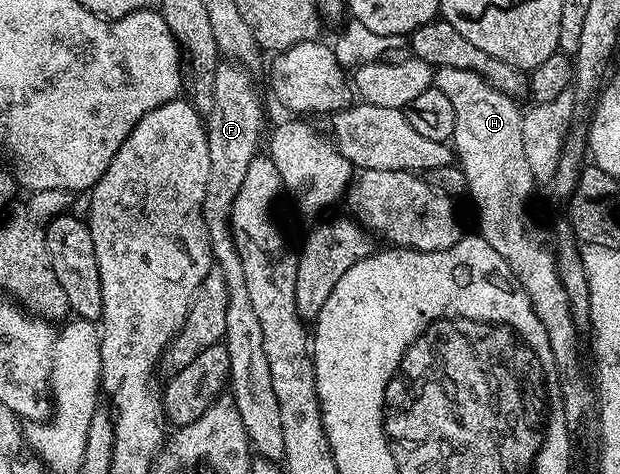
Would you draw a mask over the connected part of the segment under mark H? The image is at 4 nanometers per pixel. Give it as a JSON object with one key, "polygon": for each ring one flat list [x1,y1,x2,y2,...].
{"polygon":[[440,68,434,74,433,85,453,103,453,116,457,119,453,151,467,180,469,198,475,204,478,236,483,237,485,243,505,259,505,263,509,263,513,275,517,275,517,283,525,287,525,295,529,295,533,311,544,324,549,345,553,347,565,403,565,419,568,425,578,427,586,419,587,412,590,409,592,412,597,393,588,370,586,373,579,362,581,330,575,326,569,295,565,295,565,287,557,271,552,242,547,242,542,227,527,210,527,200,537,188,537,182,525,160,525,142,521,139,523,113,515,106,518,105,516,98,507,97,481,75,468,69]]}

